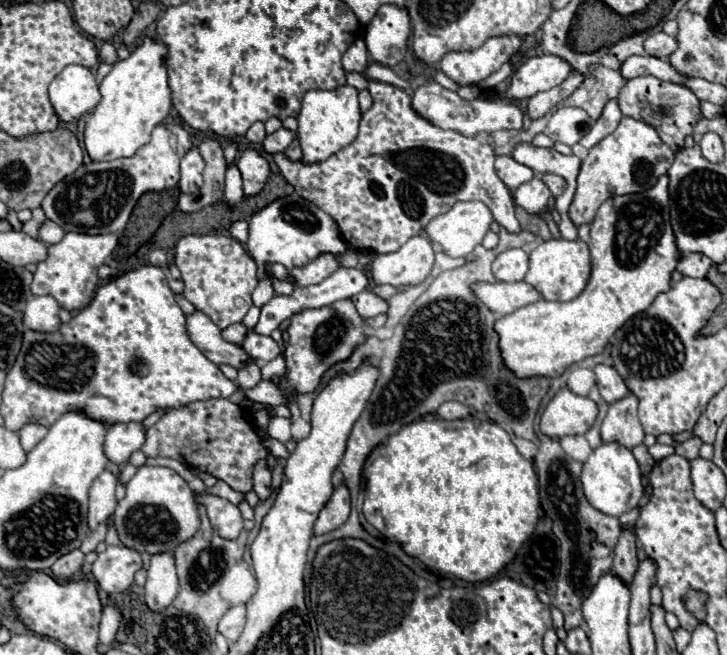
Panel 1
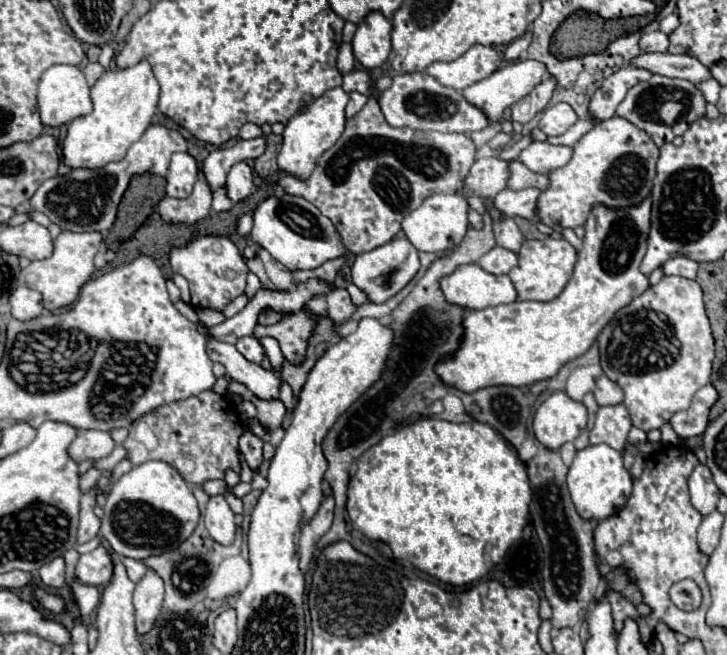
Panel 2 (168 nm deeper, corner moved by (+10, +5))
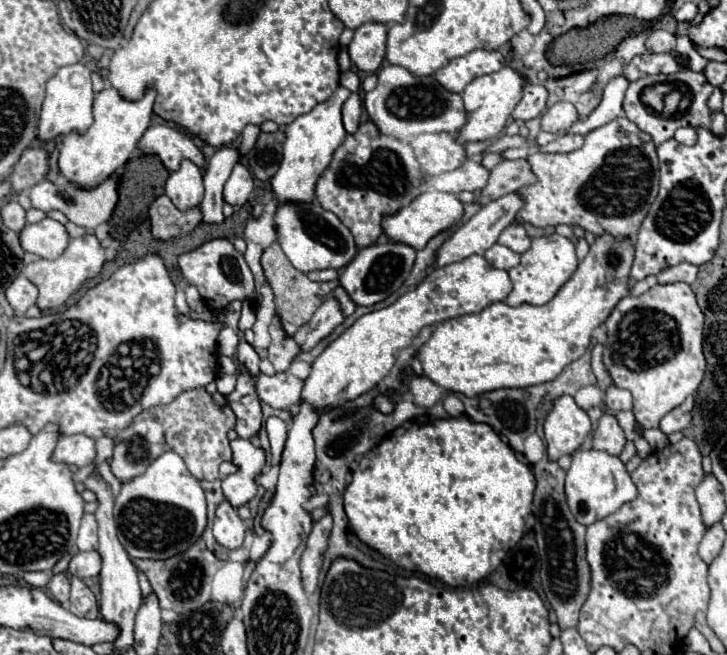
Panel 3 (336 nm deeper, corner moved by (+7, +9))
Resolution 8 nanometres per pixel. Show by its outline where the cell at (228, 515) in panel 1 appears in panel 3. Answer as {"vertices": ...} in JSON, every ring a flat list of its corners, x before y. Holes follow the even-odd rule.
{"vertices":[[223,501,215,513,213,535,215,535,217,543,223,545,225,549,239,549,243,545,245,525,239,519,237,511,227,501]]}

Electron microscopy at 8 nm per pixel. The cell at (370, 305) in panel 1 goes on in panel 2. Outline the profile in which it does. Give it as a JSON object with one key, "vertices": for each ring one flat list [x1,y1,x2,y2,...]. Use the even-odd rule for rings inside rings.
{"vertices":[[332,289,332,291,328,293,326,301,328,301,328,317,330,317,336,325,340,325,342,321,350,319,352,313,358,309,358,307,352,303,352,299,350,299,350,295,348,295,346,289]]}

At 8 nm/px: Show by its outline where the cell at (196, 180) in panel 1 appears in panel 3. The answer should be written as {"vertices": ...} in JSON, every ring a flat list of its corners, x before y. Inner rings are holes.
{"vertices":[[183,161,177,171,173,171,165,183,165,195,181,211,197,207,203,199,203,177,195,163]]}

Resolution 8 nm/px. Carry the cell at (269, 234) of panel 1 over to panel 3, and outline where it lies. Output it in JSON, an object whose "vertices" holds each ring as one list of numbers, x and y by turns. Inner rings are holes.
{"vertices":[[317,201,279,205,273,221,283,253,291,265,303,273,319,269,343,269,357,255,357,245,351,231,339,221,335,213,325,211]]}

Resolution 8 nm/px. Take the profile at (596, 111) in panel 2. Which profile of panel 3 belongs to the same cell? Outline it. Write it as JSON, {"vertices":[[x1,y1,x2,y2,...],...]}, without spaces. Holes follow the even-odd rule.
{"vertices":[[645,53,637,55,631,59,631,63,623,69,623,75,629,81,637,81,639,77,645,75,657,75,657,73,677,73,689,69,687,63,679,63,673,53,665,55,655,55,655,53]]}

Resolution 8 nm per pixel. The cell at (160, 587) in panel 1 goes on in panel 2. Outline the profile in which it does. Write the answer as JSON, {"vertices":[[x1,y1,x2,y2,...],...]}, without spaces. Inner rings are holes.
{"vertices":[[148,567,142,581,136,583,134,589,134,609,136,609,136,629,138,633,146,633,152,629,164,599,164,583,162,577]]}

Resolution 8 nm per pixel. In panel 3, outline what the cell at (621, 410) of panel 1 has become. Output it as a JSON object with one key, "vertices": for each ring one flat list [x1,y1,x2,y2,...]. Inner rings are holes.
{"vertices":[[603,415,593,435,593,449,605,451,609,455,619,455,625,447,625,435,613,415]]}

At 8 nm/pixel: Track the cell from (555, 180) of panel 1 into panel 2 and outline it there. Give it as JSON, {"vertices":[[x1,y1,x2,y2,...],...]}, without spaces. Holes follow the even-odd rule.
{"vertices":[[510,161,510,189,524,189,524,187,536,187,536,189,546,189,550,185,550,179,546,175,538,175,530,171,526,165,518,161]]}

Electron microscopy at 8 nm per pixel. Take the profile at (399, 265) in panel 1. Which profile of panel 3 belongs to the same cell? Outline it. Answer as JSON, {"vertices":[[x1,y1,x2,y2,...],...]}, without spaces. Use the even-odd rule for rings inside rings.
{"vertices":[[391,241,369,245,357,253,357,259,353,259,349,267,345,267,345,271,339,277,339,285,349,293,355,305,371,307,389,297,391,293,395,293,403,285,403,281,411,273,413,263,415,263,415,249,411,249,409,245]]}

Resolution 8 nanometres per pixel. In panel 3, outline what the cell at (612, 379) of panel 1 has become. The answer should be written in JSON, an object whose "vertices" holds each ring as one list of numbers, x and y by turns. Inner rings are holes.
{"vertices":[[611,385,605,393,605,403,613,409,613,411,623,411,623,409,631,409,633,407,633,399,631,393,625,389,619,389,615,385]]}

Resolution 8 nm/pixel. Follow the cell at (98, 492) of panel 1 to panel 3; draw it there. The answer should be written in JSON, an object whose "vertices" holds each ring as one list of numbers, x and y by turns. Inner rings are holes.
{"vertices":[[89,513,83,515,83,519,81,519,77,547,79,547,79,551,93,551,93,549,97,549,97,521]]}

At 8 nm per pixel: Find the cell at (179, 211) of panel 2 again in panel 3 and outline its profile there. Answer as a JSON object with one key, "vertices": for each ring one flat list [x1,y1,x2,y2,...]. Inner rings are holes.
{"vertices":[[161,195,151,203,149,219,151,235,155,239,167,241,173,237,189,235,201,223,201,211,197,211,197,207,189,211,177,211,171,199,167,195]]}

